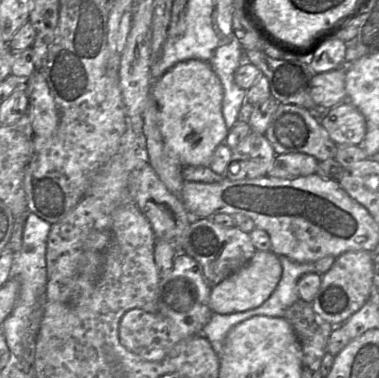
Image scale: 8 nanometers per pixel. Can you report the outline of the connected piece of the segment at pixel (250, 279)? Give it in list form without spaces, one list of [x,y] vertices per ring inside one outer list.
[[[256,251],[242,268],[211,288],[210,308],[212,312],[229,314],[260,306],[277,287],[282,271],[278,255],[271,251]]]

